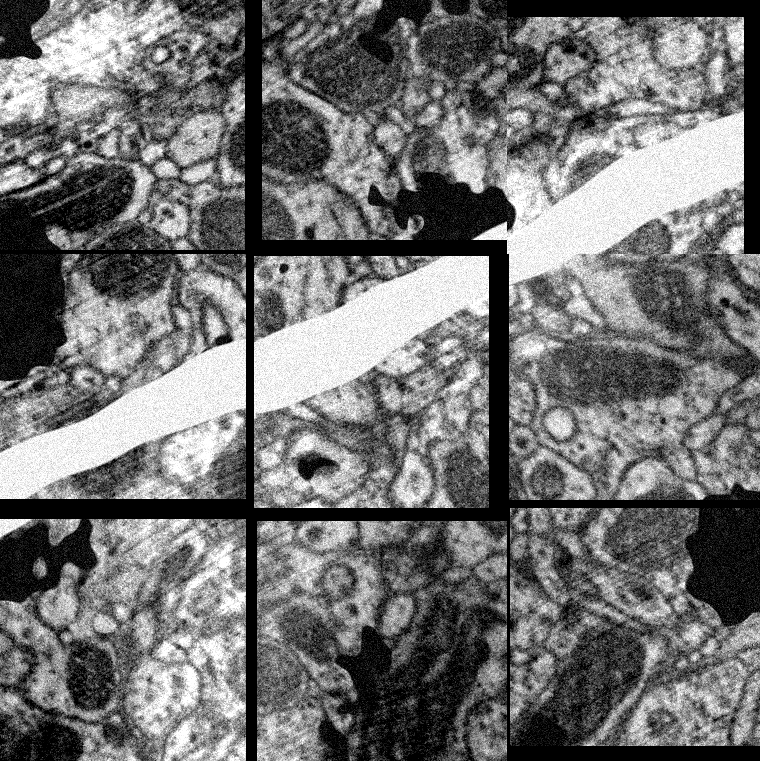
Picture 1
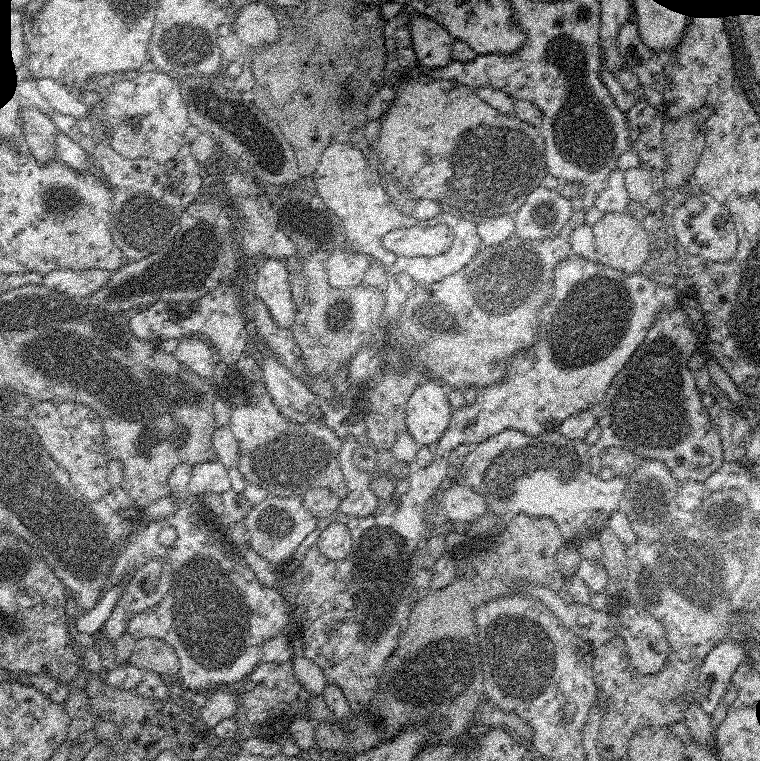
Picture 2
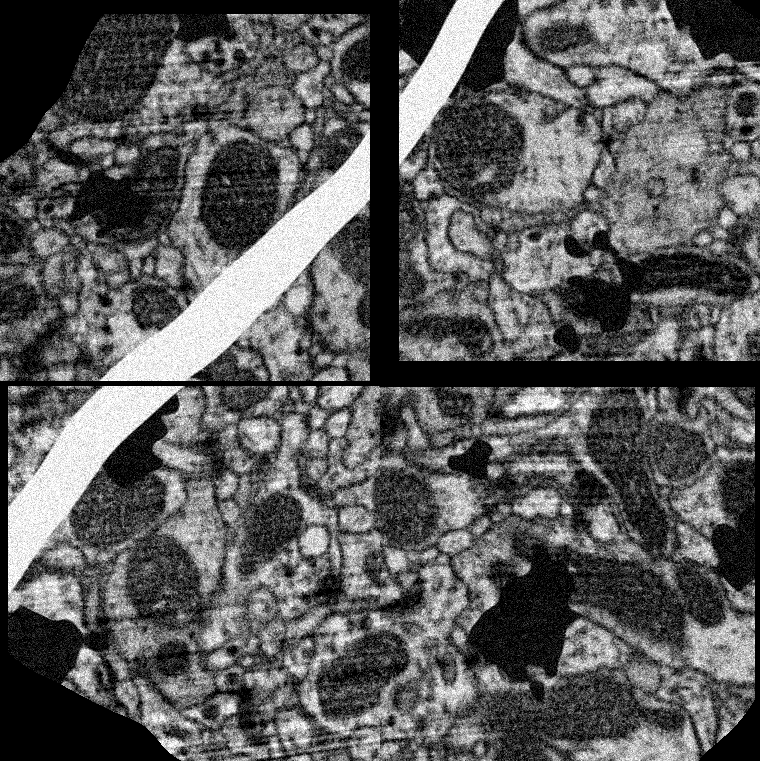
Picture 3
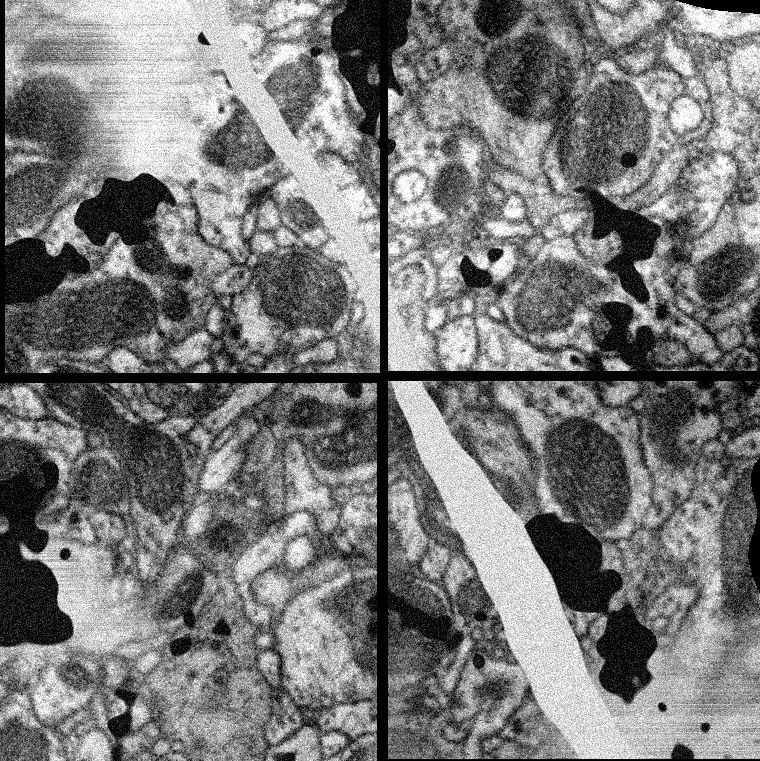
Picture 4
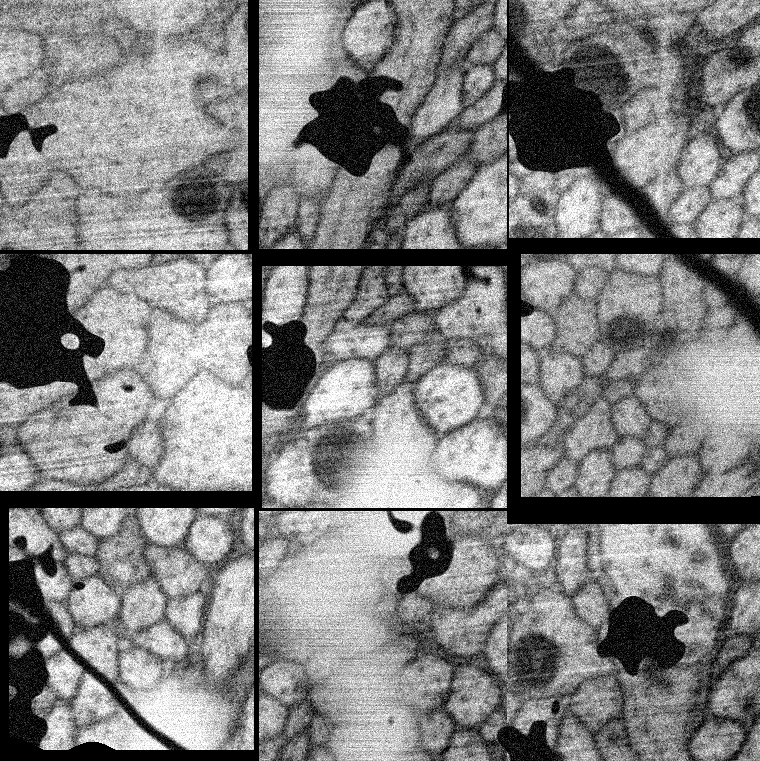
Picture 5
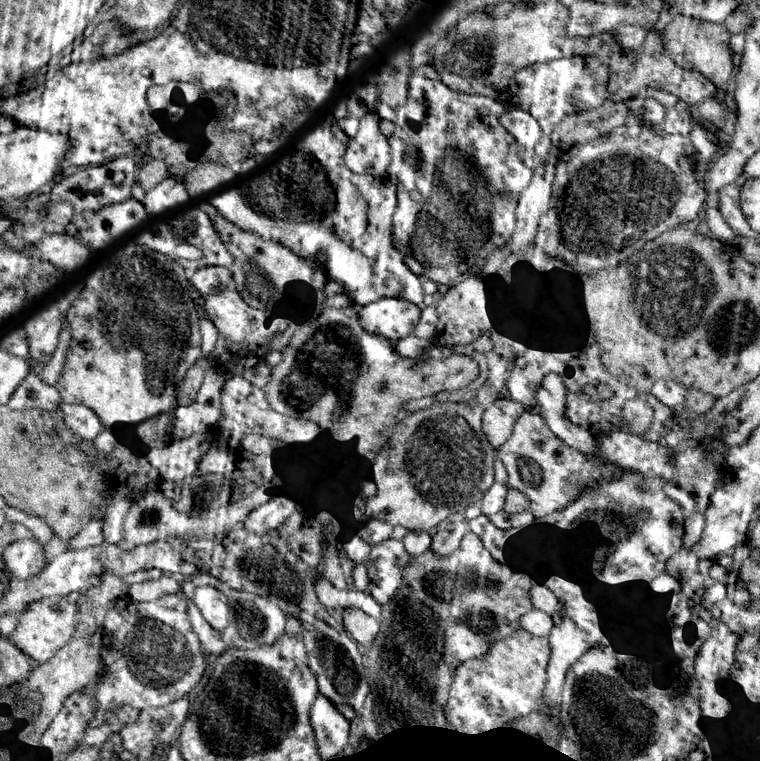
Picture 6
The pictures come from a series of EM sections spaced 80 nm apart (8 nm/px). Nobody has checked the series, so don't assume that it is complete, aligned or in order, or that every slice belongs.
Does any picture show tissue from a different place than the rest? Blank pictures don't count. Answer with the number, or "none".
5

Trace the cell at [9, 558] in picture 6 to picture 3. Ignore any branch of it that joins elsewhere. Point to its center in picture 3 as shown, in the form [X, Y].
[743, 193]

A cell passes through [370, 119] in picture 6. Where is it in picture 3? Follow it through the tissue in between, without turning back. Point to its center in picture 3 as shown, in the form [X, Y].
[170, 260]

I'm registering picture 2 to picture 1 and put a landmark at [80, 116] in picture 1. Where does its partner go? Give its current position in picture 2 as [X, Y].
[672, 132]

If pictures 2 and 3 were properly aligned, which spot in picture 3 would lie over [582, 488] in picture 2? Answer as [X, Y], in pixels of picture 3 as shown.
[122, 313]

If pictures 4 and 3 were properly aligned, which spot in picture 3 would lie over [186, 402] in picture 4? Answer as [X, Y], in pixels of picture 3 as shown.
[558, 473]

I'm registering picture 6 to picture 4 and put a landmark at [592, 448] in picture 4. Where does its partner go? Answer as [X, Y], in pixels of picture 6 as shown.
[305, 175]

